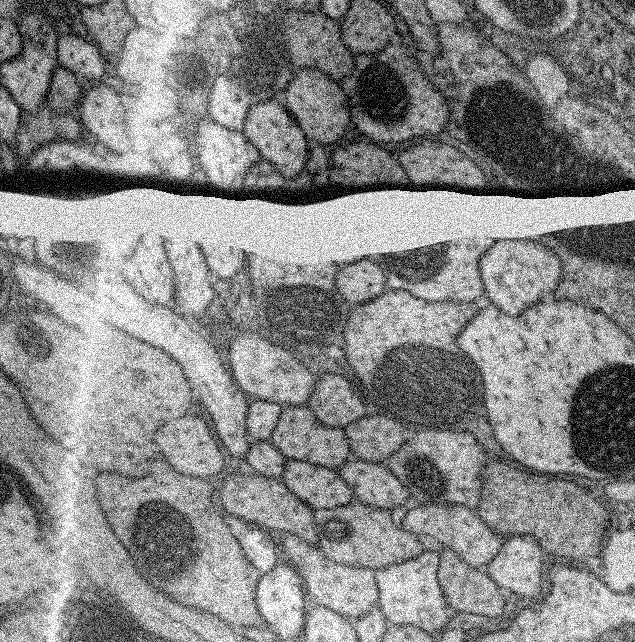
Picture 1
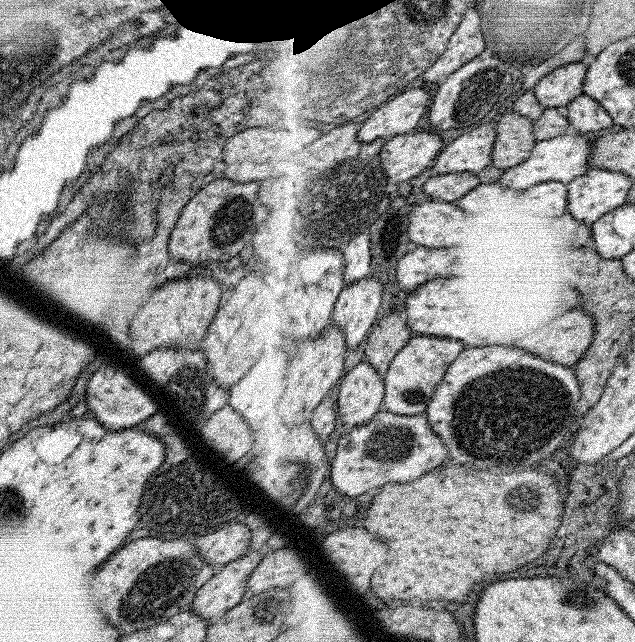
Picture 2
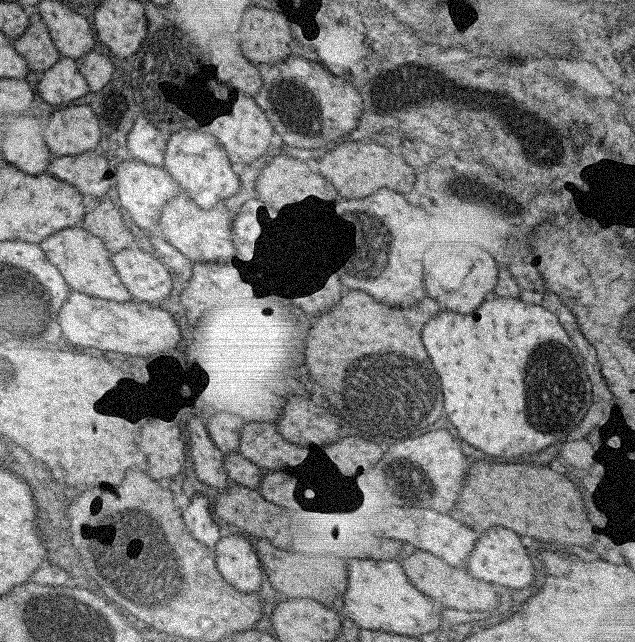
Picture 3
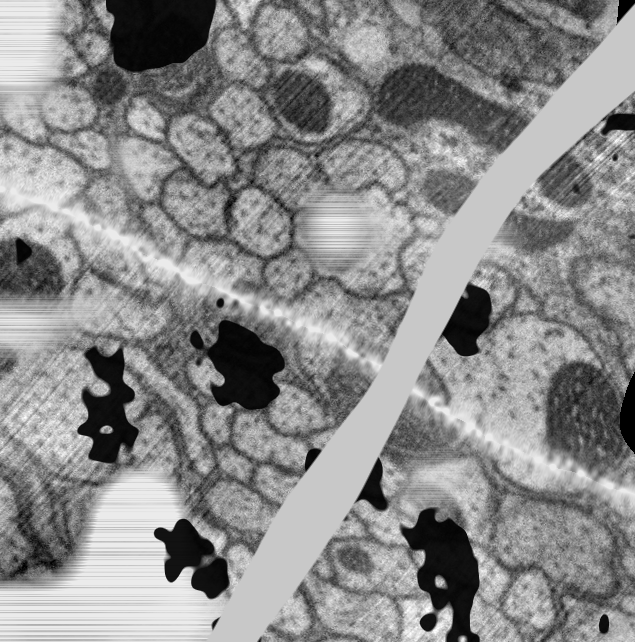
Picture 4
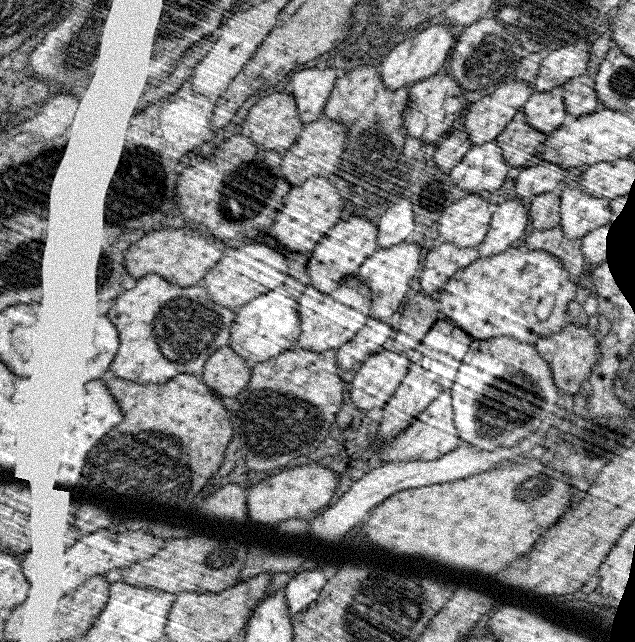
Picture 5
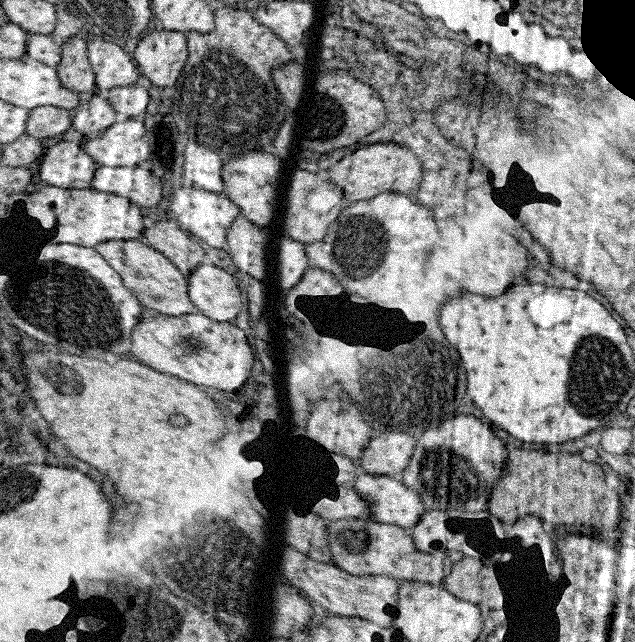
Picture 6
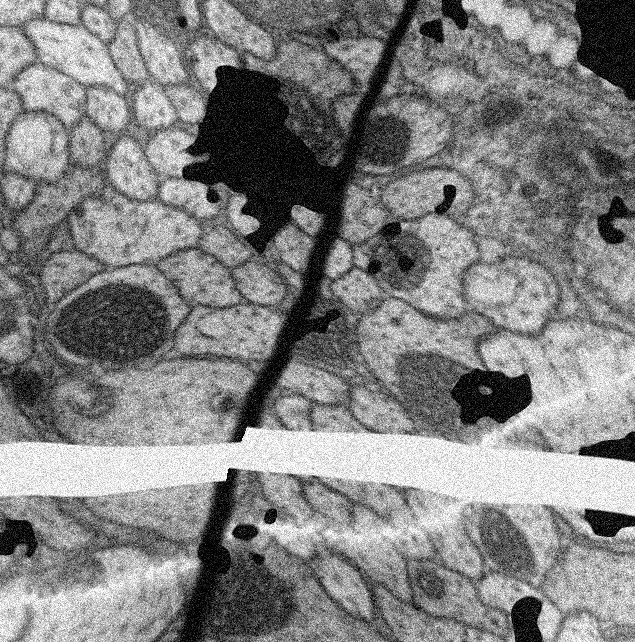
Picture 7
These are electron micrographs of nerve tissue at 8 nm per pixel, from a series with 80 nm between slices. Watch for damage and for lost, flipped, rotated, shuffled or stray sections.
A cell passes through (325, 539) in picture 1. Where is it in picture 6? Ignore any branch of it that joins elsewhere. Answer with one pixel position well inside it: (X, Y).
(361, 547)

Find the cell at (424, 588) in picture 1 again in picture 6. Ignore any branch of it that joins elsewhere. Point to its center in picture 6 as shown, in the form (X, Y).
(428, 615)

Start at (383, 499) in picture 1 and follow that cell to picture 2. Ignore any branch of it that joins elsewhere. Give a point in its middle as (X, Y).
(227, 588)

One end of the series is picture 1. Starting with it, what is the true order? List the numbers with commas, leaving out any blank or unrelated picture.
1, 5, 4, 3, 7, 6, 2

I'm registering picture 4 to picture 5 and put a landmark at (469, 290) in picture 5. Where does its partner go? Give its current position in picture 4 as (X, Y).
(52, 168)

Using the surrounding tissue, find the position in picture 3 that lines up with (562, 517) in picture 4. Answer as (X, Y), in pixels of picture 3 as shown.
(519, 471)

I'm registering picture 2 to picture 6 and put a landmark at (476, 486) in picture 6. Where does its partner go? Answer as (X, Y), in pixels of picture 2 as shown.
(134, 605)

